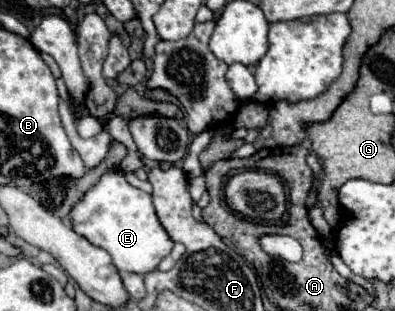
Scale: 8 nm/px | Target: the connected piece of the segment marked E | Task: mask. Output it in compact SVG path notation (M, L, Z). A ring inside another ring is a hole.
M112 170L106 172L100 182L86 192L82 202L72 208L70 220L78 234L88 238L94 246L104 248L112 256L112 262L120 272L134 272L144 276L156 270L158 262L170 254L174 246L172 238L158 222L152 196L132 188L122 174Z

